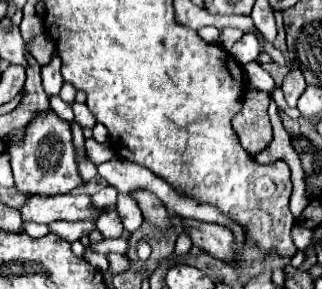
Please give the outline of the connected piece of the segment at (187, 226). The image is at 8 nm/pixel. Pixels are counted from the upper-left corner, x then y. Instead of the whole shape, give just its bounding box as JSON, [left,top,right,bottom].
[184,220,234,264]

